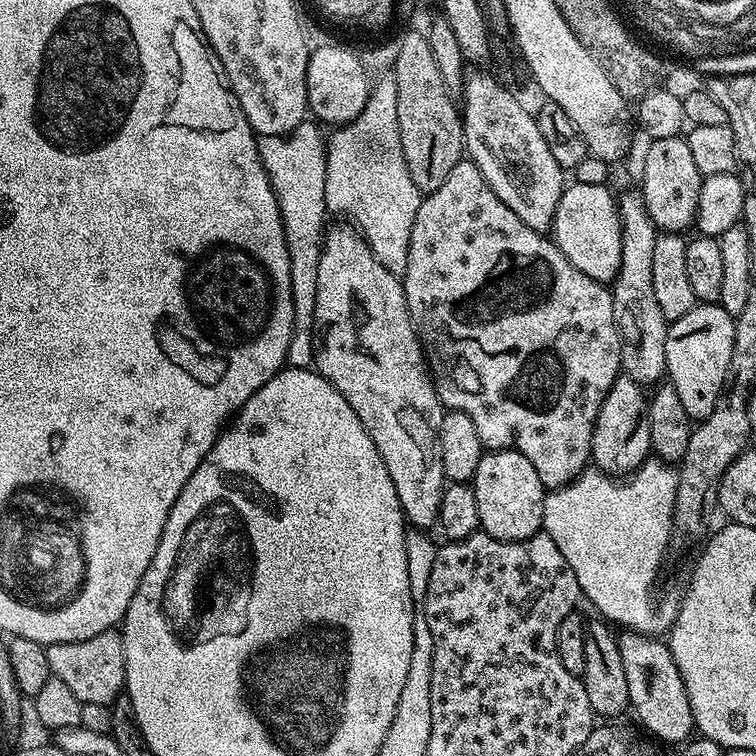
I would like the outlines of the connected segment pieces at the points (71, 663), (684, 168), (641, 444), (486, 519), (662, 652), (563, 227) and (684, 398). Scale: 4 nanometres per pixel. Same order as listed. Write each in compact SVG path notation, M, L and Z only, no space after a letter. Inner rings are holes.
M116 628L78 642L49 644L46 647L46 662L50 662L52 675L62 678L63 684L81 704L98 702L111 705L112 701L125 691L126 650L123 635Z
M679 134L670 138L653 140L648 146L649 148L644 152L644 169L640 172L640 185L638 185L638 191L644 198L646 210L661 233L687 233L687 228L691 229L696 219L698 190L702 179L698 166L694 166L694 157L690 155L688 141L683 135Z
M626 375L616 377L614 386L606 394L598 410L592 435L591 463L601 472L631 474L643 466L652 452L650 426L648 425L648 401L645 389Z
M513 448L485 451L470 483L478 501L479 531L490 534L490 538L506 542L528 540L543 529L546 489L526 454L518 454Z
M621 631L618 636L618 650L622 654L622 667L626 669L626 687L630 690L628 699L631 711L652 736L665 740L668 744L680 746L693 735L694 725L692 711L686 694L686 686L682 682L682 674L674 662L674 654L663 639L644 636L641 632Z
M569 183L558 202L550 229L551 239L570 266L574 266L574 270L582 270L586 278L594 278L603 285L616 279L622 260L620 205L610 189L608 184L586 186Z
M697 303L690 314L671 321L666 334L666 378L678 390L678 398L693 422L704 420L714 410L724 388L724 379L734 350L736 321L719 304Z

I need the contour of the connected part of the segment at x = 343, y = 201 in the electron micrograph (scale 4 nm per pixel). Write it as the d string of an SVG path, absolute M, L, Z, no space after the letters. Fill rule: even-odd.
M384 74L380 81L371 85L371 92L362 112L348 124L337 127L333 136L326 140L328 157L326 158L326 206L329 213L338 215L351 222L356 231L363 236L374 258L390 270L390 274L403 277L406 262L410 258L410 230L414 230L414 218L422 193L410 178L406 158L402 154L402 142L398 134L398 86L396 79Z

